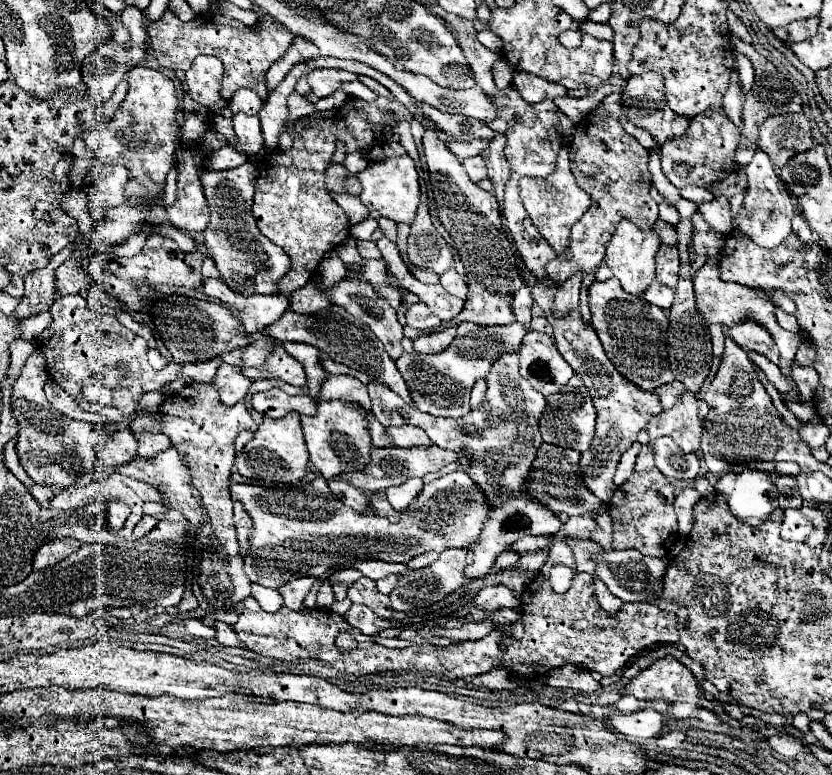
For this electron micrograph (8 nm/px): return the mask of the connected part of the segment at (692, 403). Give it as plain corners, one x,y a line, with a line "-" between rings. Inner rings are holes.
685,392
671,410
663,410
651,418
647,432
651,440
669,436
679,444
681,450
697,452
703,432
703,420
697,412
697,398
691,392

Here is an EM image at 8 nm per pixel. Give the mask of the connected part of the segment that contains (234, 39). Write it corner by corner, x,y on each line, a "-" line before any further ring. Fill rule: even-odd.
167,10
163,18
157,20
157,24
149,24
147,34
157,62
171,70
188,70
193,60
201,54
217,56
225,64
223,96
227,100
241,86
255,90
261,98
267,98
265,72
275,60
279,60
285,54
285,50
293,40
293,34
281,22
275,20
267,20
263,22
263,26
249,28
229,16
207,12
207,14
199,14
191,22
181,22
171,10

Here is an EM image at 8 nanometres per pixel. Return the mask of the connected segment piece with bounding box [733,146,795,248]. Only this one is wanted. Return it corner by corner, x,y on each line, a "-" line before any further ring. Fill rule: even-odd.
759,146
755,150
755,158
751,160
751,164
745,166
745,172
749,178
749,192
747,192
743,210
733,220
733,224
737,230
749,236
755,244
763,248
775,248
783,242
783,238
791,234
791,218
795,216
795,204
791,202
789,192
783,188
779,176
775,174
769,156

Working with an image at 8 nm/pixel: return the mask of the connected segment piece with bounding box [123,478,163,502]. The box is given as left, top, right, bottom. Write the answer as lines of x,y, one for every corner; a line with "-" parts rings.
123,478
123,482
145,502
153,500
153,502
159,502
163,498
163,494
157,490
157,488
151,488
151,484
143,484
141,480
135,480
135,478

